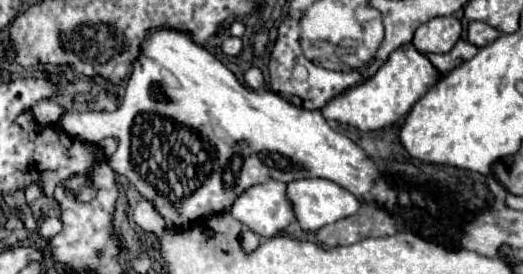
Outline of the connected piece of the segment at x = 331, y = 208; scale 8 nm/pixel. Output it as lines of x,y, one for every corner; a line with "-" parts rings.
303,178
303,180
289,182
287,184
287,196
293,204
297,222
307,232
317,232
319,228
323,228
327,224
333,224
341,218
349,218
361,206
361,202
349,190
343,190
339,184
335,184
331,180
323,180
323,178

